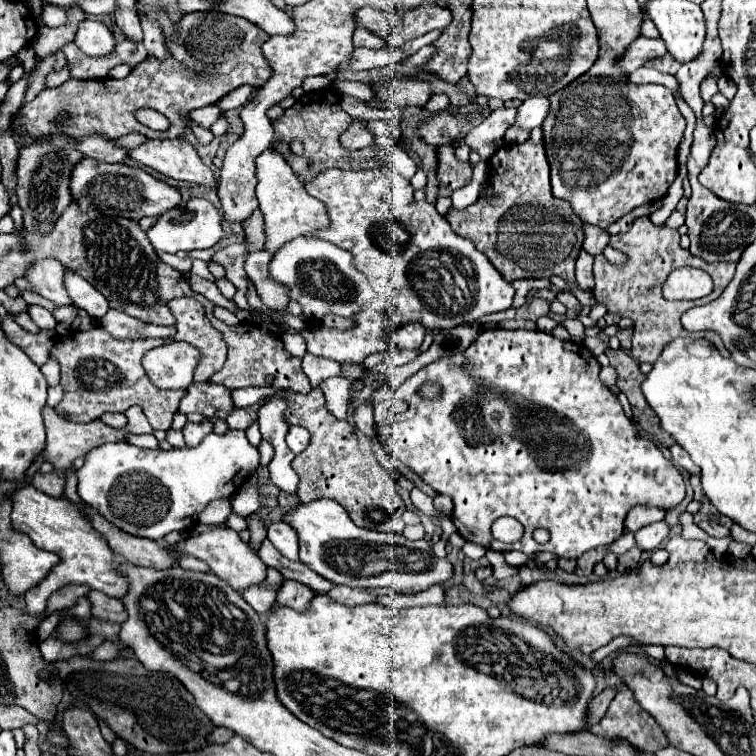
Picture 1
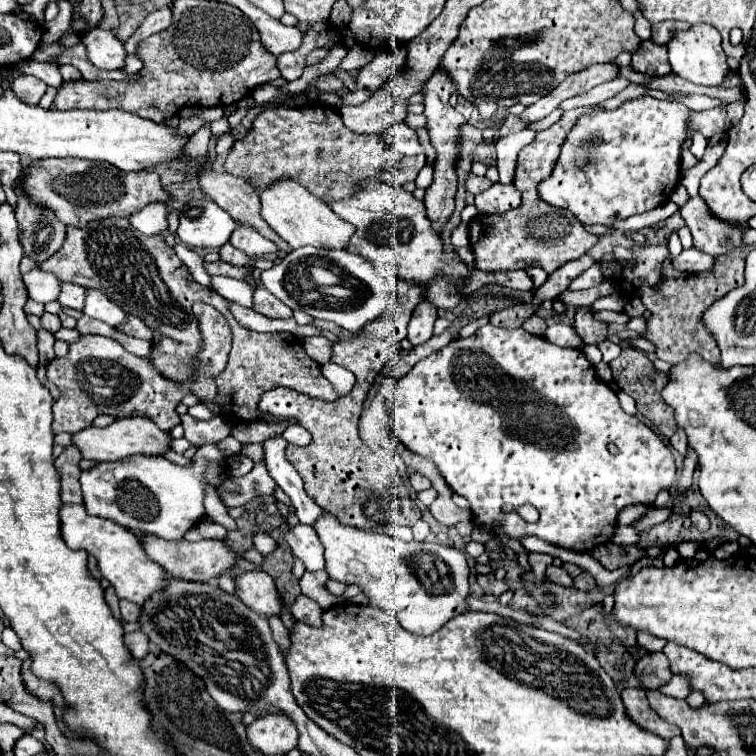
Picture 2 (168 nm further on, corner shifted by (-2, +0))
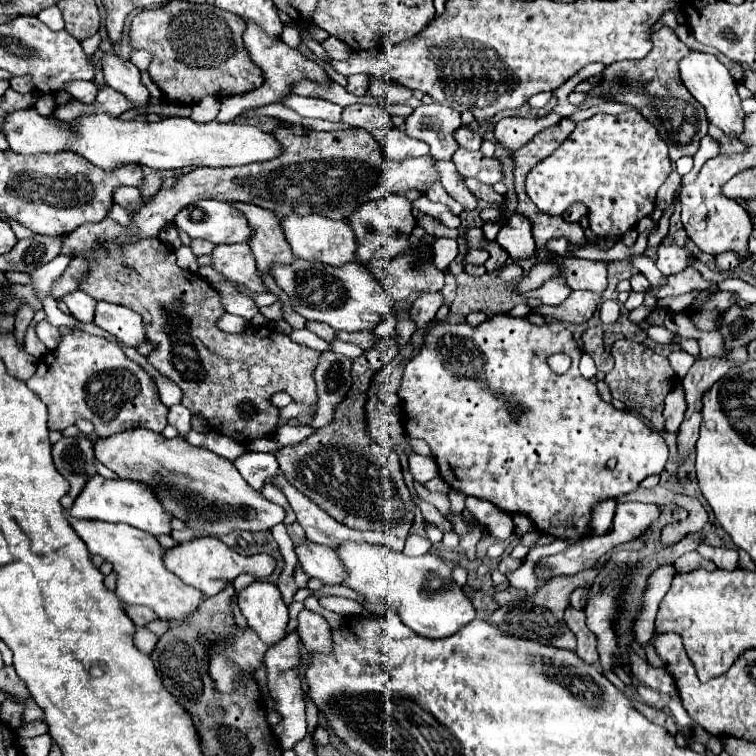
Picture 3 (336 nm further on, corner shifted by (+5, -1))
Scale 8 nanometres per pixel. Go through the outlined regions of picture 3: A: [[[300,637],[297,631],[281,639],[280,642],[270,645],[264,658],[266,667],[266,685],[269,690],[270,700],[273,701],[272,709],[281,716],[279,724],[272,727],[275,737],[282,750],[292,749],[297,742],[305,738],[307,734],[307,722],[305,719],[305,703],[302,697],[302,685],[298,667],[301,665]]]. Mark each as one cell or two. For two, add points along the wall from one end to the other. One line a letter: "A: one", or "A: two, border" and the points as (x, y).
A: one

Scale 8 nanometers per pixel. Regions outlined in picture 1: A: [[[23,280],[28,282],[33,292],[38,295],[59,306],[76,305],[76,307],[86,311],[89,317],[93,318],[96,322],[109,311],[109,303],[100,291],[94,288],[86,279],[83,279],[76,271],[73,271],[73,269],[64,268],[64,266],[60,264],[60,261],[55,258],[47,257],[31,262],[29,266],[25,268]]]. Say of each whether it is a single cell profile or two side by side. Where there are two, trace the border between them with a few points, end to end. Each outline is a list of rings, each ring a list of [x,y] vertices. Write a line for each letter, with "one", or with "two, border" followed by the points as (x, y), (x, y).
A: two, border (64, 268), (62, 283), (72, 303)

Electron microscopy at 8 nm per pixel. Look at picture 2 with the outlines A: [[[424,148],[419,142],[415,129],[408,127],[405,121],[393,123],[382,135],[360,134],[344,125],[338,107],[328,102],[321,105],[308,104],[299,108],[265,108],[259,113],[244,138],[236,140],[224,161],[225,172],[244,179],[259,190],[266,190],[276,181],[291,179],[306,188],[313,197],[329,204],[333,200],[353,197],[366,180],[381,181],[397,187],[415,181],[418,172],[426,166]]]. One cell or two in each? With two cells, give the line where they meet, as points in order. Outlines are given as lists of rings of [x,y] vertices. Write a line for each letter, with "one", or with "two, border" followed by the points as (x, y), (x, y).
A: two, border (382, 135), (390, 145), (403, 154), (422, 154)

